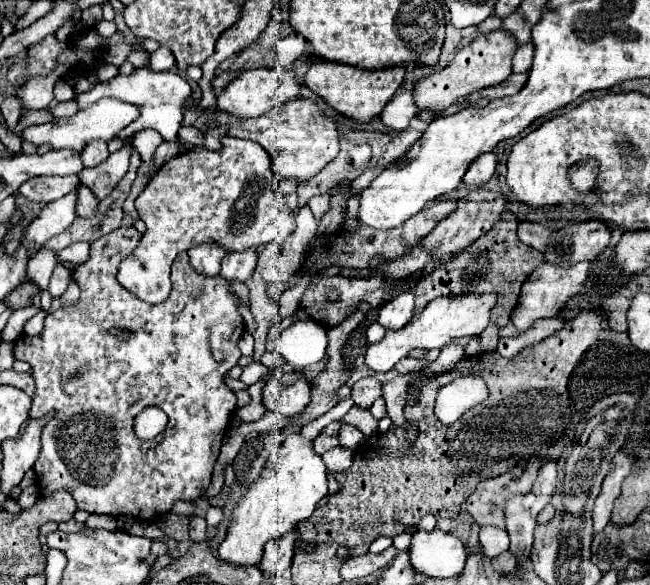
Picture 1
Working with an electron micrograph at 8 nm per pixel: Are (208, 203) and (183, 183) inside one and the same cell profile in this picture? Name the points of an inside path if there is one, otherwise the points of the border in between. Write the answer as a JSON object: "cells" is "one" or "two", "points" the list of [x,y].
{"cells":"one","points":[[205,202]]}

